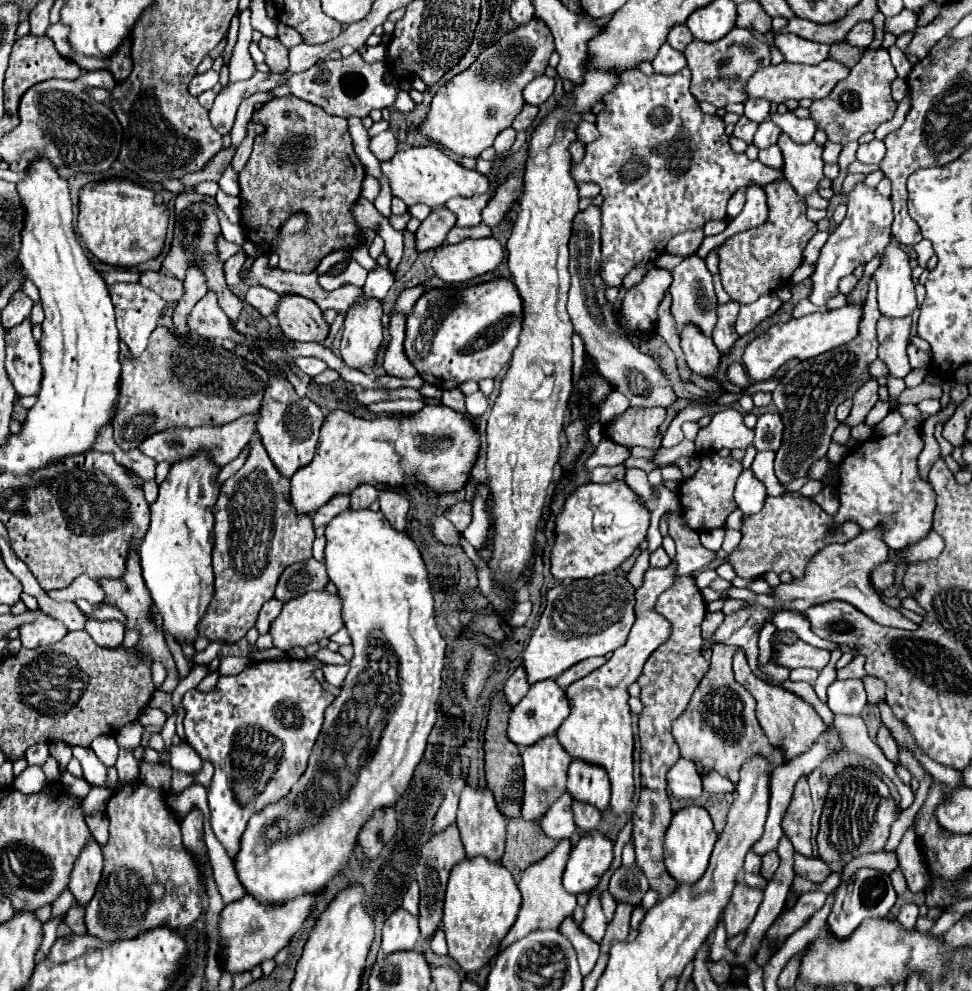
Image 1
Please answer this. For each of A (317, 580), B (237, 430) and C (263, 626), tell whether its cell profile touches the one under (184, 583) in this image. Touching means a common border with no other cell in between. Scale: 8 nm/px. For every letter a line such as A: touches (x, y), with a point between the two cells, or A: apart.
A: apart
B: touches (196, 453)
C: apart

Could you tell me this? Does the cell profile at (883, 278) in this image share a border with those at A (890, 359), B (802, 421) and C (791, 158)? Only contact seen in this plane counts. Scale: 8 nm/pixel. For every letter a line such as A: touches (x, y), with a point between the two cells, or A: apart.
A: touches (895, 317)
B: touches (876, 295)
C: apart

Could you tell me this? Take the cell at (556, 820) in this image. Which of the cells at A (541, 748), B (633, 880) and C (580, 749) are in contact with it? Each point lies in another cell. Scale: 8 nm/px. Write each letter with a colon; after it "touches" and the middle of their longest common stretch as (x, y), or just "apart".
A: touches (552, 803)
B: apart
C: apart

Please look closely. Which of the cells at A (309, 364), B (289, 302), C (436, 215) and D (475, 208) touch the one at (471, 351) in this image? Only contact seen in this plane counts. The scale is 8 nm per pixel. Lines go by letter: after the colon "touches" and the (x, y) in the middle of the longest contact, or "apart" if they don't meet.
A: apart
B: apart
C: apart
D: apart

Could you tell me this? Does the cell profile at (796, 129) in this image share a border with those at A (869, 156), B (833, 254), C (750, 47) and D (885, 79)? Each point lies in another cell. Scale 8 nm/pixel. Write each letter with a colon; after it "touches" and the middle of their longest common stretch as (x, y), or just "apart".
A: apart
B: apart
C: apart
D: touches (813, 122)

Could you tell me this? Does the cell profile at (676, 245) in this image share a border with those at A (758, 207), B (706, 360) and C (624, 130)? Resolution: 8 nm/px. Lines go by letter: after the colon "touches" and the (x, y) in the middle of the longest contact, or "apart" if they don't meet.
A: touches (700, 245)
B: apart
C: touches (680, 233)

